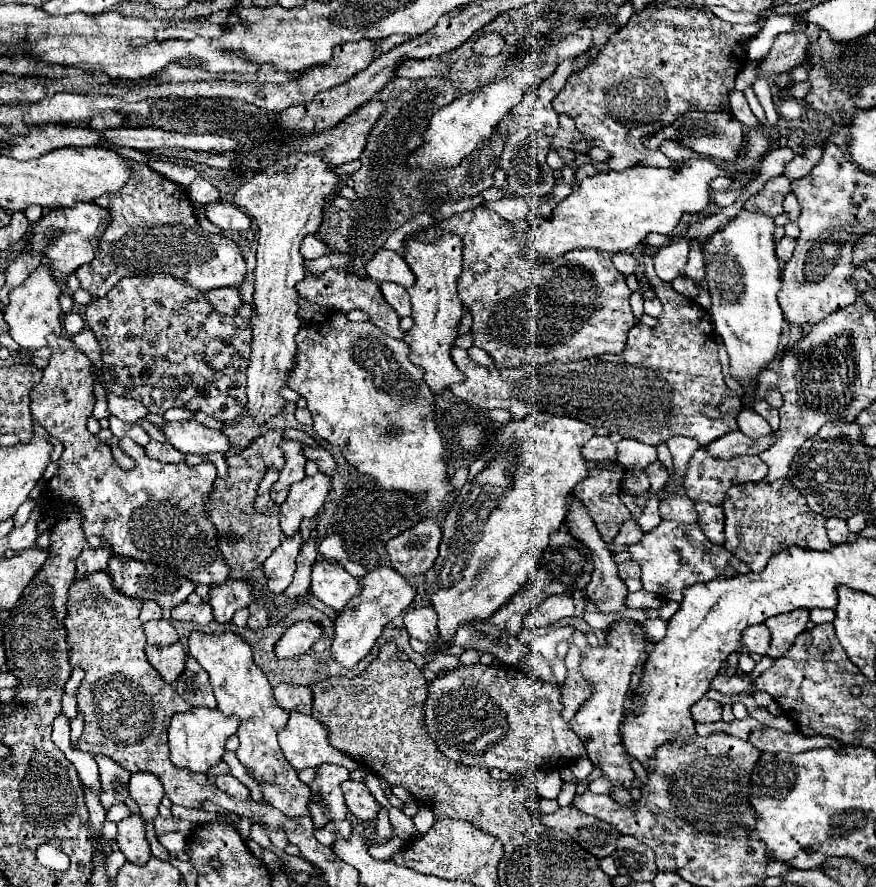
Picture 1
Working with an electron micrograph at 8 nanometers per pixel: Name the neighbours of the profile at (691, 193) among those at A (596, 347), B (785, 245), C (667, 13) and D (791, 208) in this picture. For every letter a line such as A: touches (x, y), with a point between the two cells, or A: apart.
A: touches (564, 254)
B: apart
C: touches (623, 169)
D: apart

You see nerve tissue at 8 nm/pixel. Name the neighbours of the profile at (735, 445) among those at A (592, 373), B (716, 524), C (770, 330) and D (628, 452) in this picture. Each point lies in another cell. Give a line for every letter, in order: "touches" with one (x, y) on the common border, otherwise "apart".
A: touches (722, 435)
B: apart
C: apart
D: apart

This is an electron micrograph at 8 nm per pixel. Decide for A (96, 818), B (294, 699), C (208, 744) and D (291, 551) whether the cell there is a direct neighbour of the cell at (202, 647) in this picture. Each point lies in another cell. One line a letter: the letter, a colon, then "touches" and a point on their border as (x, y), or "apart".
A: apart
B: touches (278, 703)
C: touches (231, 714)
D: apart

